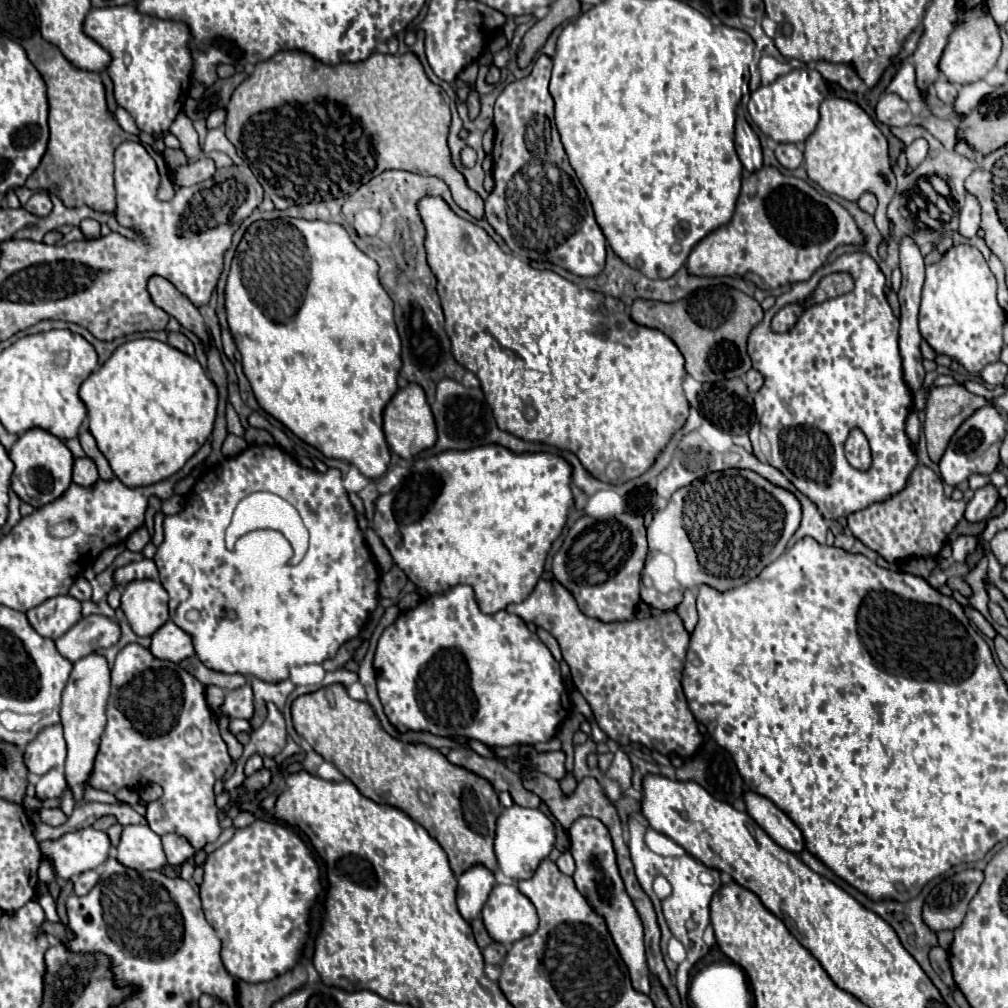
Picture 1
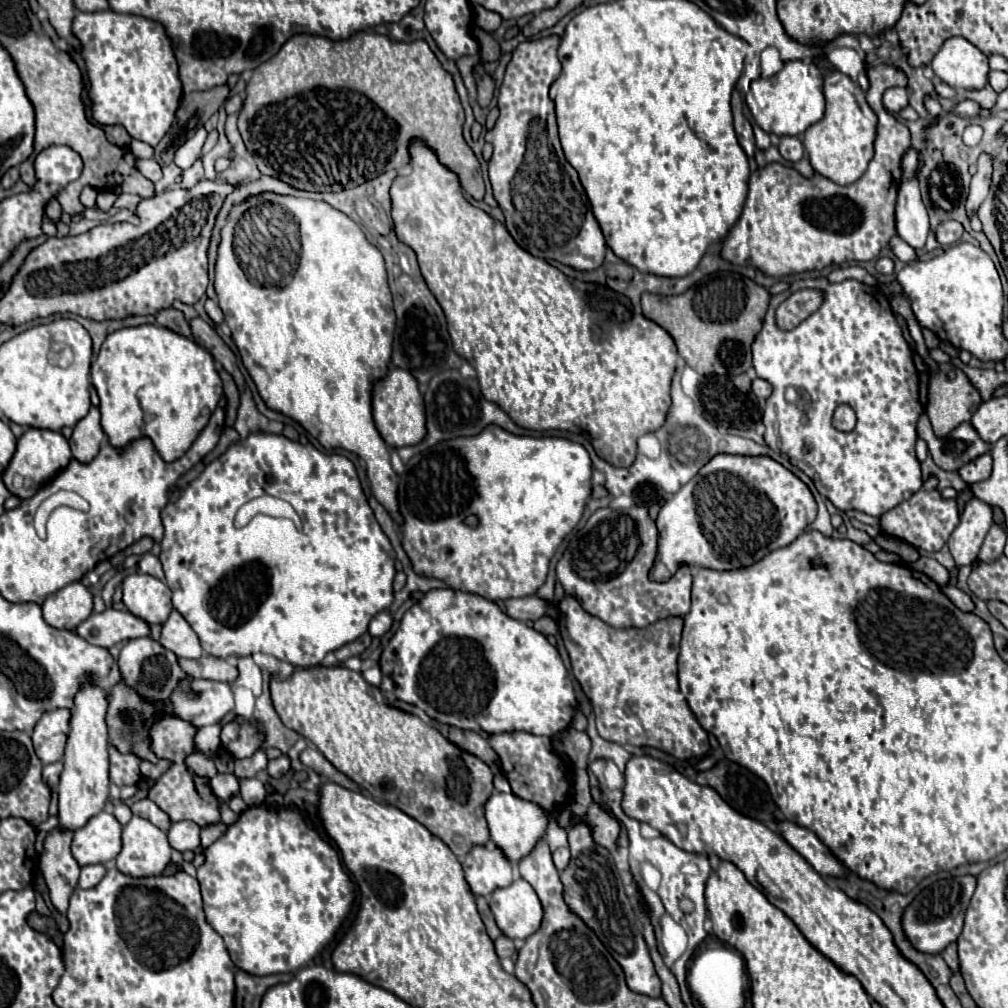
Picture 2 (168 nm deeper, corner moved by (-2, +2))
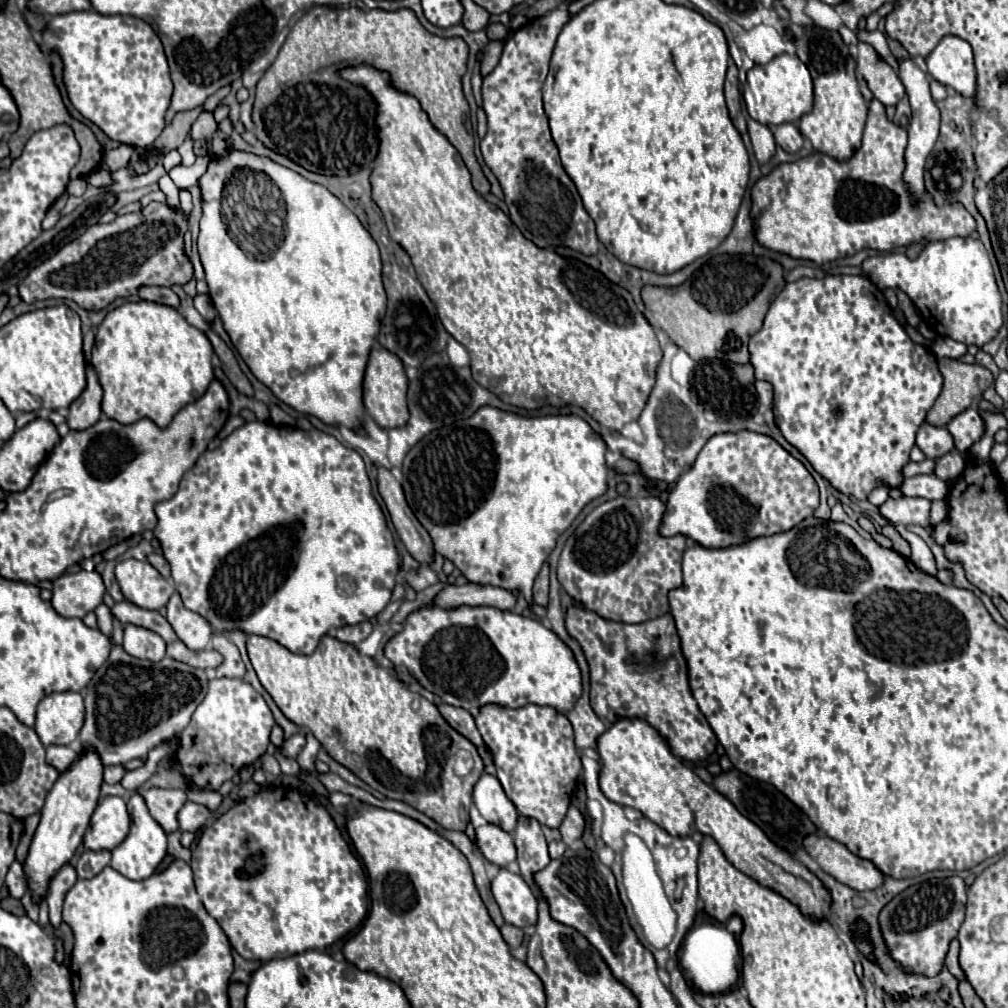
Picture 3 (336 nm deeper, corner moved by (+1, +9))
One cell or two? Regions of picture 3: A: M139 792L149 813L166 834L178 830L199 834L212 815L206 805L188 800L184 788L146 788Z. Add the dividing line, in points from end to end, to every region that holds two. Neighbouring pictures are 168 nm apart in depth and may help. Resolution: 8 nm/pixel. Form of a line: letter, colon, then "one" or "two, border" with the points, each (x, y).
A: two, border (188, 800), (177, 814), (180, 829)

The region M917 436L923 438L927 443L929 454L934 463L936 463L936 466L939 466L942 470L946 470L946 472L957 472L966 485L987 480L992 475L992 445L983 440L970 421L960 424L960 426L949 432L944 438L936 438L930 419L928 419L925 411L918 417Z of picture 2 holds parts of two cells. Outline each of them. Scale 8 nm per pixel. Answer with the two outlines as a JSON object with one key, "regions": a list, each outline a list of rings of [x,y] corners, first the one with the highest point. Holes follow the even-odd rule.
{"regions":[[[[926,411],[918,417],[917,436],[927,443],[929,454],[936,466],[946,472],[957,472],[978,456],[991,453],[992,448],[970,421],[960,424],[944,438],[936,438]]],[[[986,453],[962,466],[960,470],[957,470],[957,473],[960,474],[966,485],[971,485],[981,480],[987,480],[992,475],[992,469],[992,455],[991,453]]]]}

